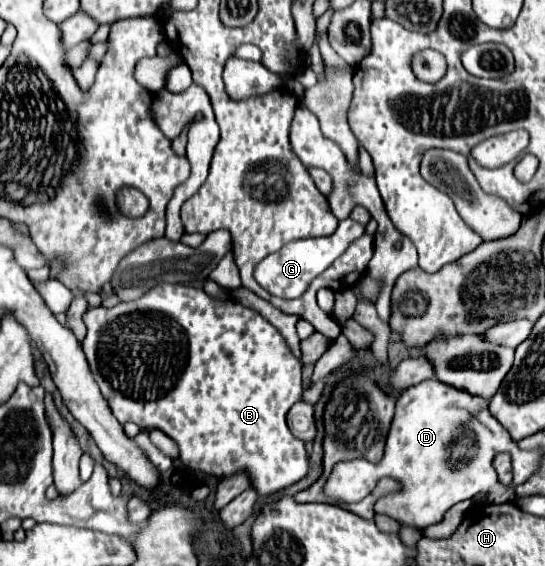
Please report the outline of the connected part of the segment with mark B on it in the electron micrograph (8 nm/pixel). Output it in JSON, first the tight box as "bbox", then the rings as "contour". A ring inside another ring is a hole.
{"bbox":[82,283,308,497],"contour":[[[162,283],[154,289],[150,289],[146,295],[142,295],[138,301],[120,303],[120,305],[110,307],[110,309],[108,307],[90,307],[84,313],[84,323],[88,327],[86,339],[82,341],[84,355],[88,359],[94,381],[98,383],[98,387],[100,387],[104,399],[108,401],[110,409],[114,407],[114,417],[120,423],[134,421],[140,429],[160,429],[160,431],[164,431],[170,439],[174,439],[178,443],[182,463],[190,469],[212,473],[216,477],[230,475],[232,471],[238,471],[238,469],[248,469],[252,485],[258,489],[258,495],[262,495],[262,497],[270,497],[270,495],[298,483],[300,479],[304,479],[308,475],[308,455],[306,455],[306,449],[304,449],[304,441],[296,439],[286,425],[288,409],[294,403],[298,403],[302,399],[302,393],[304,393],[302,377],[300,377],[302,365],[290,353],[282,335],[258,311],[236,303],[232,297],[216,299],[216,297],[210,297],[204,289],[196,289],[196,287],[188,287],[188,285]]]}

